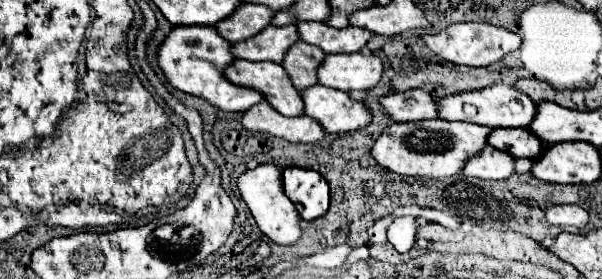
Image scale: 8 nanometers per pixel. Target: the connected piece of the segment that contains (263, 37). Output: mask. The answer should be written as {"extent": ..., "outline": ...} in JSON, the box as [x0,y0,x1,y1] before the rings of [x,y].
{"extent":[232,26,300,62],"outline":[[[268,26],[254,38],[248,38],[240,44],[232,44],[232,54],[244,60],[270,60],[282,62],[288,48],[300,40],[300,32],[296,26]]]}

